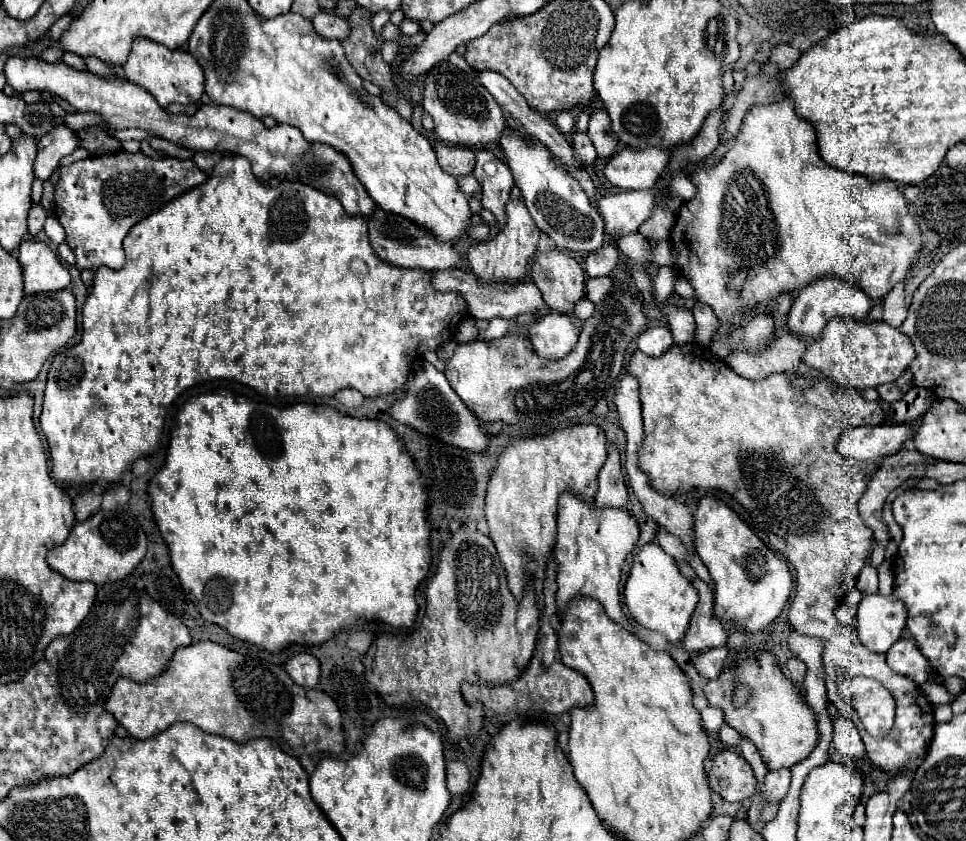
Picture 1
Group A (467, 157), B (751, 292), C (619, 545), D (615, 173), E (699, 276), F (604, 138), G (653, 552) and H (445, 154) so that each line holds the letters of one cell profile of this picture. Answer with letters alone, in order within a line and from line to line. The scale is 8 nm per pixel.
A H
B E
C
D
F
G

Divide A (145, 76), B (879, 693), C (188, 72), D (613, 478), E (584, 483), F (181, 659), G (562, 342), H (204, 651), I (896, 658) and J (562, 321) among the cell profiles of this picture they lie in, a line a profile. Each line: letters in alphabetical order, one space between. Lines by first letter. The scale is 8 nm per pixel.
A C
B
D
E
F H
G J
I

